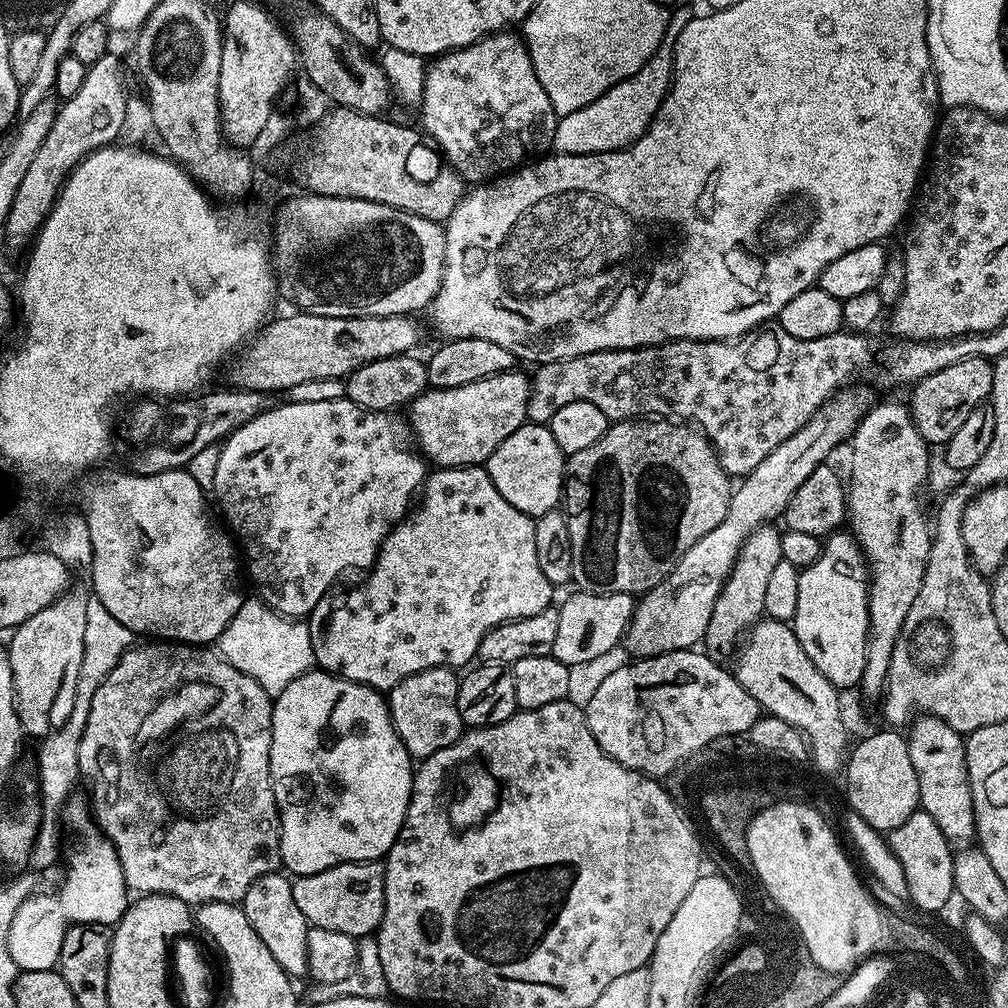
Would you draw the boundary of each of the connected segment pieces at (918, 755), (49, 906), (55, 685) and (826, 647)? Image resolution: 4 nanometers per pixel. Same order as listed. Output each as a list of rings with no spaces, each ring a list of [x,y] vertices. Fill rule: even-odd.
[[[927,714],[913,719],[908,730],[906,739],[910,750],[910,762],[914,762],[914,774],[918,774],[920,808],[926,814],[930,814],[934,822],[938,822],[938,830],[942,830],[949,844],[971,845],[976,835],[976,819],[964,757],[965,737],[946,726],[946,722]]]
[[[73,794],[64,803],[62,828],[65,833],[72,835],[72,841],[66,844],[66,860],[68,856],[68,873],[60,884],[57,892],[40,892],[28,896],[14,914],[14,922],[10,924],[10,934],[7,935],[7,945],[10,956],[14,959],[19,971],[54,970],[59,965],[62,938],[73,924],[107,924],[115,926],[130,903],[130,889],[122,874],[122,862],[118,862],[116,848],[108,841],[108,837],[96,824],[89,801]]]
[[[87,587],[75,588],[63,592],[46,610],[38,610],[34,618],[19,624],[11,633],[12,641],[6,644],[20,726],[27,735],[29,732],[37,738],[64,724],[70,710],[74,710],[86,638],[86,606],[90,599]]]
[[[837,530],[823,541],[820,557],[798,578],[798,606],[790,621],[806,658],[838,690],[855,689],[866,666],[868,585],[852,572],[863,573],[864,553],[848,530]]]

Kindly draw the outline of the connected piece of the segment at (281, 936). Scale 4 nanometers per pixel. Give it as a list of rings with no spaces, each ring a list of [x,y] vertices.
[[[280,870],[258,878],[250,886],[250,890],[246,890],[242,907],[246,918],[250,918],[250,926],[254,926],[254,934],[258,934],[258,938],[262,938],[266,950],[270,950],[270,954],[274,954],[274,962],[278,962],[278,966],[282,966],[284,973],[293,978],[307,977],[306,938],[310,925],[302,914],[302,910],[298,910],[298,906],[294,902],[292,880]]]

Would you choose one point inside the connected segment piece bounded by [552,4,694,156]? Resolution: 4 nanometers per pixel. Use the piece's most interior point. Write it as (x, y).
(623, 114)

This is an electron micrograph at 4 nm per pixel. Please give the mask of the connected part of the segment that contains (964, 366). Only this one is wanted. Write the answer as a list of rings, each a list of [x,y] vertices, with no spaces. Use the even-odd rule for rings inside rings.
[[[983,356],[966,358],[966,362],[954,362],[954,366],[946,366],[946,370],[938,370],[938,374],[930,374],[930,378],[922,378],[914,385],[910,403],[912,421],[929,446],[947,445],[958,426],[970,418],[970,410],[981,407],[991,397],[992,365],[993,361]]]

